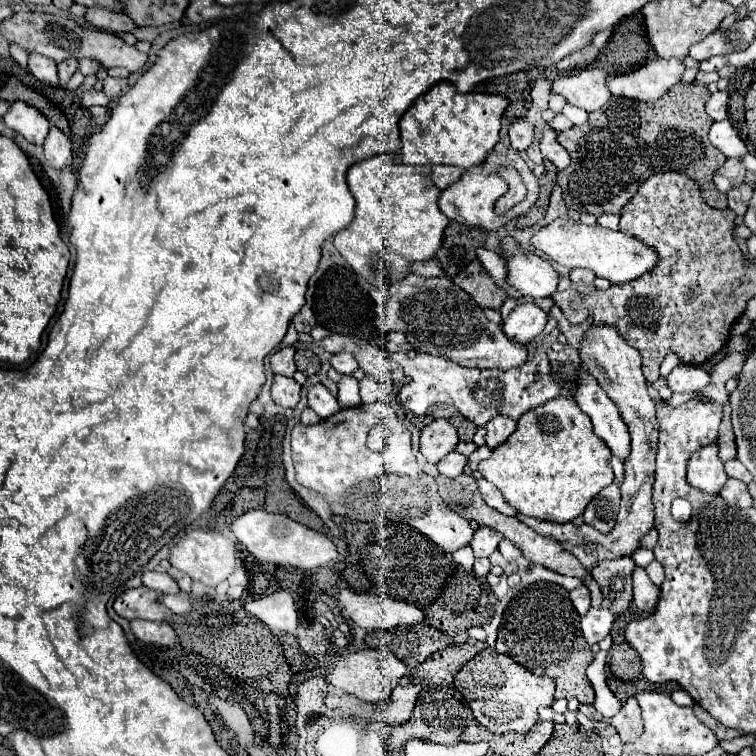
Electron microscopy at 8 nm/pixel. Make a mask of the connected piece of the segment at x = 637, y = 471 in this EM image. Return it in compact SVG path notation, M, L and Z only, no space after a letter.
M592 324L582 338L578 356L580 356L580 364L584 364L584 370L598 380L598 384L606 390L608 398L618 406L620 418L626 422L630 438L632 438L632 452L624 466L626 476L620 488L622 502L620 502L620 514L618 514L614 530L608 534L600 534L598 530L592 530L590 526L582 524L582 526L576 526L576 532L584 546L594 542L598 546L610 548L616 556L632 556L640 548L640 538L644 538L654 524L654 506L650 502L650 496L652 496L652 484L654 484L658 422L654 416L656 412L654 402L648 396L648 390L646 390L648 386L640 370L642 356L610 324Z

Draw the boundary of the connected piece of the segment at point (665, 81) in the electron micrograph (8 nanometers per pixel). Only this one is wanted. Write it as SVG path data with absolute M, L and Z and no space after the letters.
M650 60L642 68L624 74L624 76L608 76L608 88L614 96L638 100L644 104L652 104L662 98L676 82L680 82L686 66L682 60Z

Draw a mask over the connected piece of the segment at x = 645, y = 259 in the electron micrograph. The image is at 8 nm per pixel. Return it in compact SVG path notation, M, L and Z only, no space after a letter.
M558 218L558 220L550 222L548 226L540 228L532 236L530 242L538 252L548 254L556 264L566 266L570 270L572 268L588 268L596 276L606 278L612 284L632 282L632 280L640 278L642 274L650 272L658 262L656 250L642 244L642 240L622 234L620 230L616 230L616 232L608 230L600 224L586 226L582 222L572 222L572 220L564 220L564 218Z

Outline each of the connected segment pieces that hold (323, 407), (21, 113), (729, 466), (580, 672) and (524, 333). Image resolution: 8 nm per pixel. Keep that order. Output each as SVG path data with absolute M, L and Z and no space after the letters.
M314 384L308 390L308 406L320 418L330 418L332 414L336 414L336 398L322 384Z
M14 102L2 120L8 128L12 128L14 132L22 134L28 142L38 146L42 146L50 130L50 122L26 102Z
M730 460L730 462L726 462L724 466L726 466L726 474L728 474L728 476L738 478L738 480L742 480L742 482L746 482L746 484L752 482L752 474L750 474L738 460Z
M522 562L518 574L522 576L520 584L510 588L496 608L502 612L496 652L510 656L532 674L550 676L556 682L556 698L578 698L582 704L592 704L594 690L584 672L594 654L580 632L580 616L568 598L568 592L582 584L580 578L564 576L532 562Z
M522 302L514 306L508 320L502 322L502 330L510 340L518 344L528 344L544 330L546 322L548 322L548 314L538 304Z

